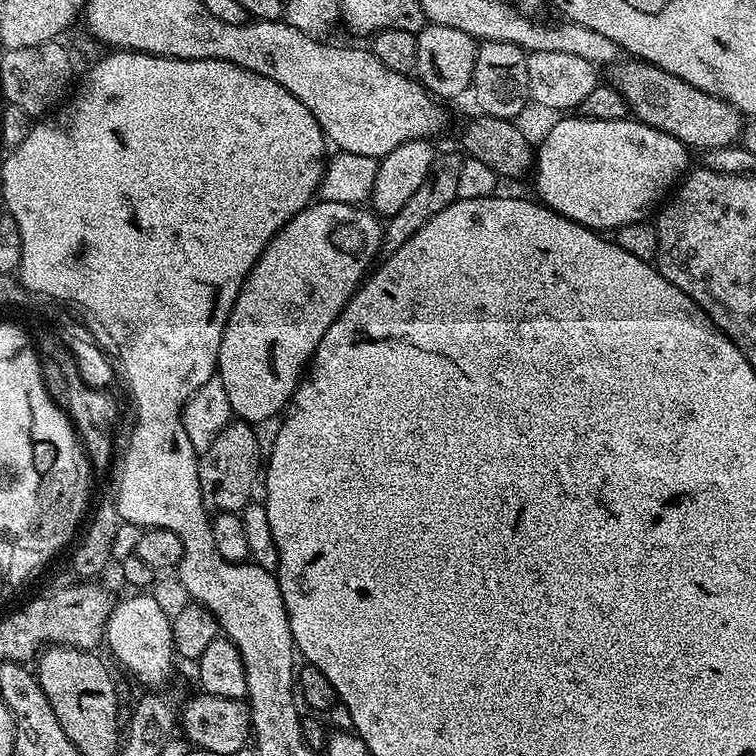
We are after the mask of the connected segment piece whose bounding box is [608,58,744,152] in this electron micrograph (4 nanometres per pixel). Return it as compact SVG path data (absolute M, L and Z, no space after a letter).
M642 60L619 61L610 69L609 81L623 94L629 113L651 128L678 138L689 148L700 152L731 147L743 132L744 120L725 100L698 90L677 75Z

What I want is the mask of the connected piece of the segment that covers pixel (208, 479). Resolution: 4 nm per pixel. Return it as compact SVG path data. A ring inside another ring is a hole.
M229 422L207 450L199 453L198 482L205 508L217 513L240 514L244 507L253 503L252 491L255 488L257 491L258 477L262 472L262 452L260 456L260 440L256 432L257 429L251 424Z

